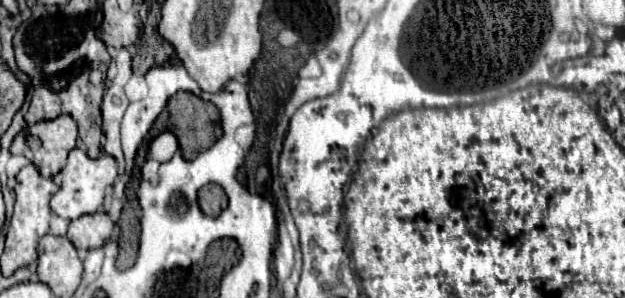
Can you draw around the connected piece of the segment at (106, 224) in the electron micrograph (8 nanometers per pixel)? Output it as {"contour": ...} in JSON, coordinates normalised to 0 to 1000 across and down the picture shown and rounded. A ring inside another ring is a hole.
{"contour":[[[154,711],[154,718],[138,718],[131,732],[122,732],[112,745],[106,799],[128,839],[144,839],[144,832],[160,832],[182,772],[182,745],[176,738],[173,718]]]}

